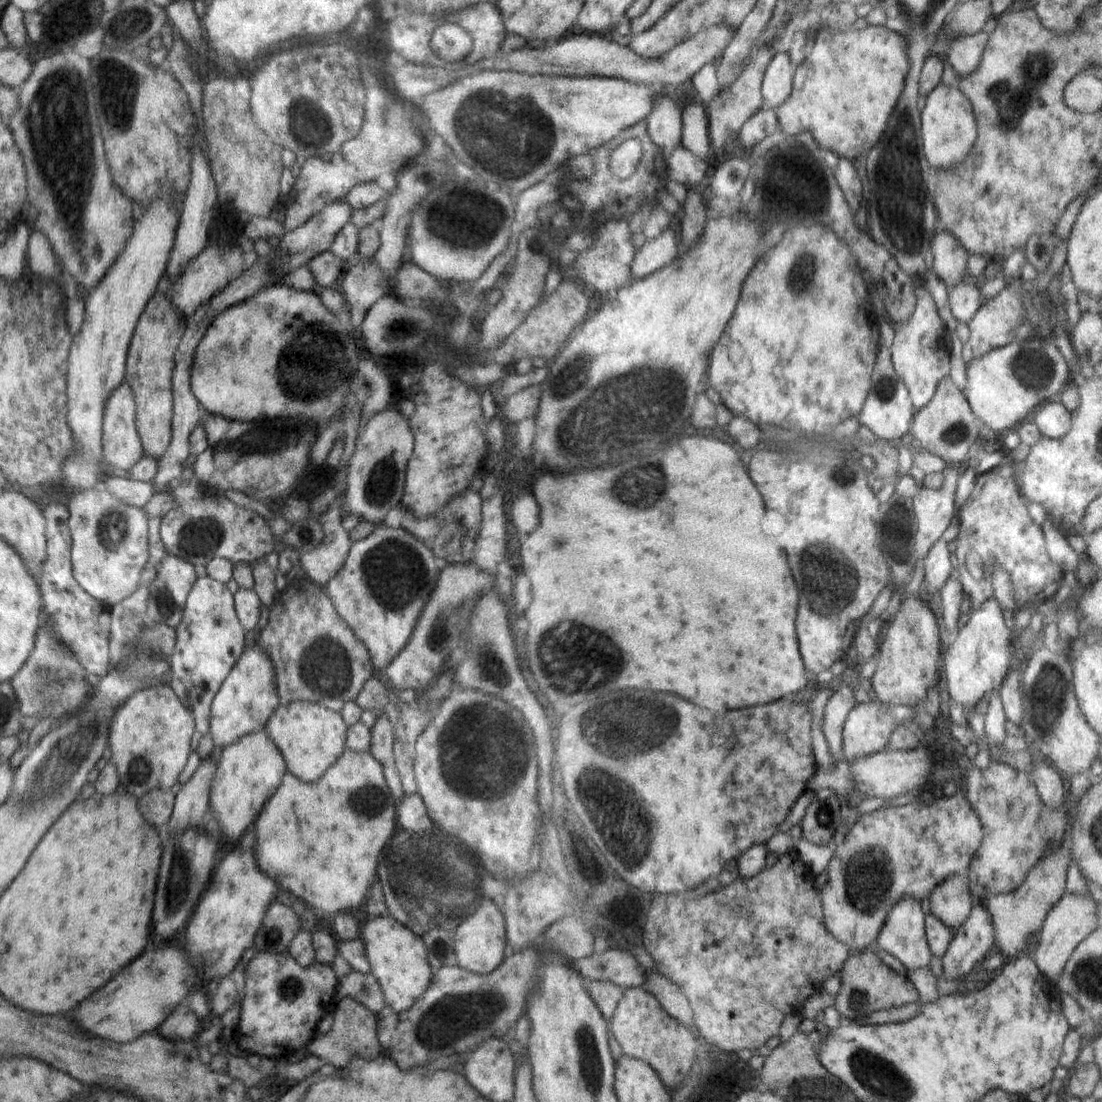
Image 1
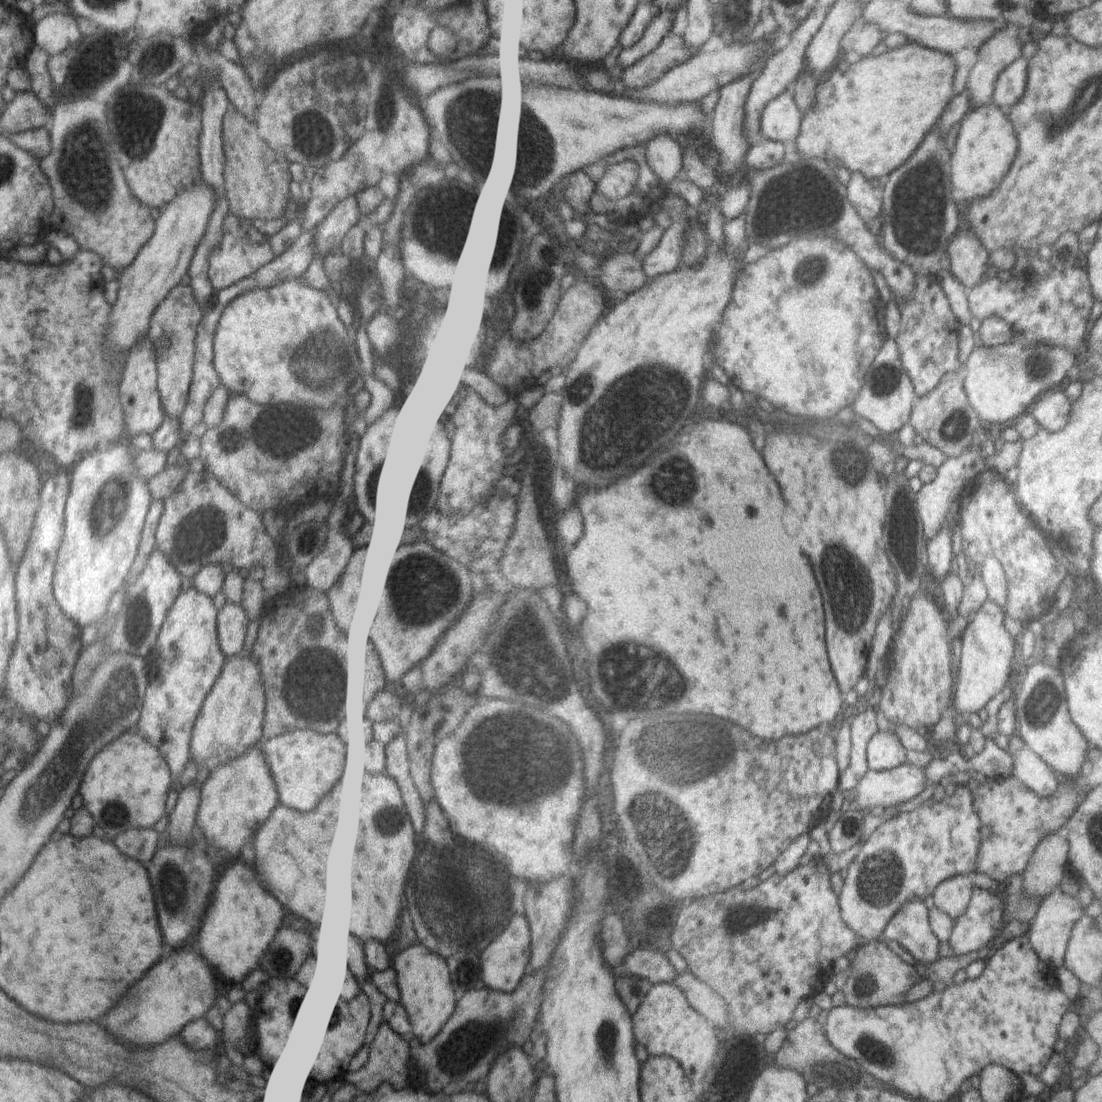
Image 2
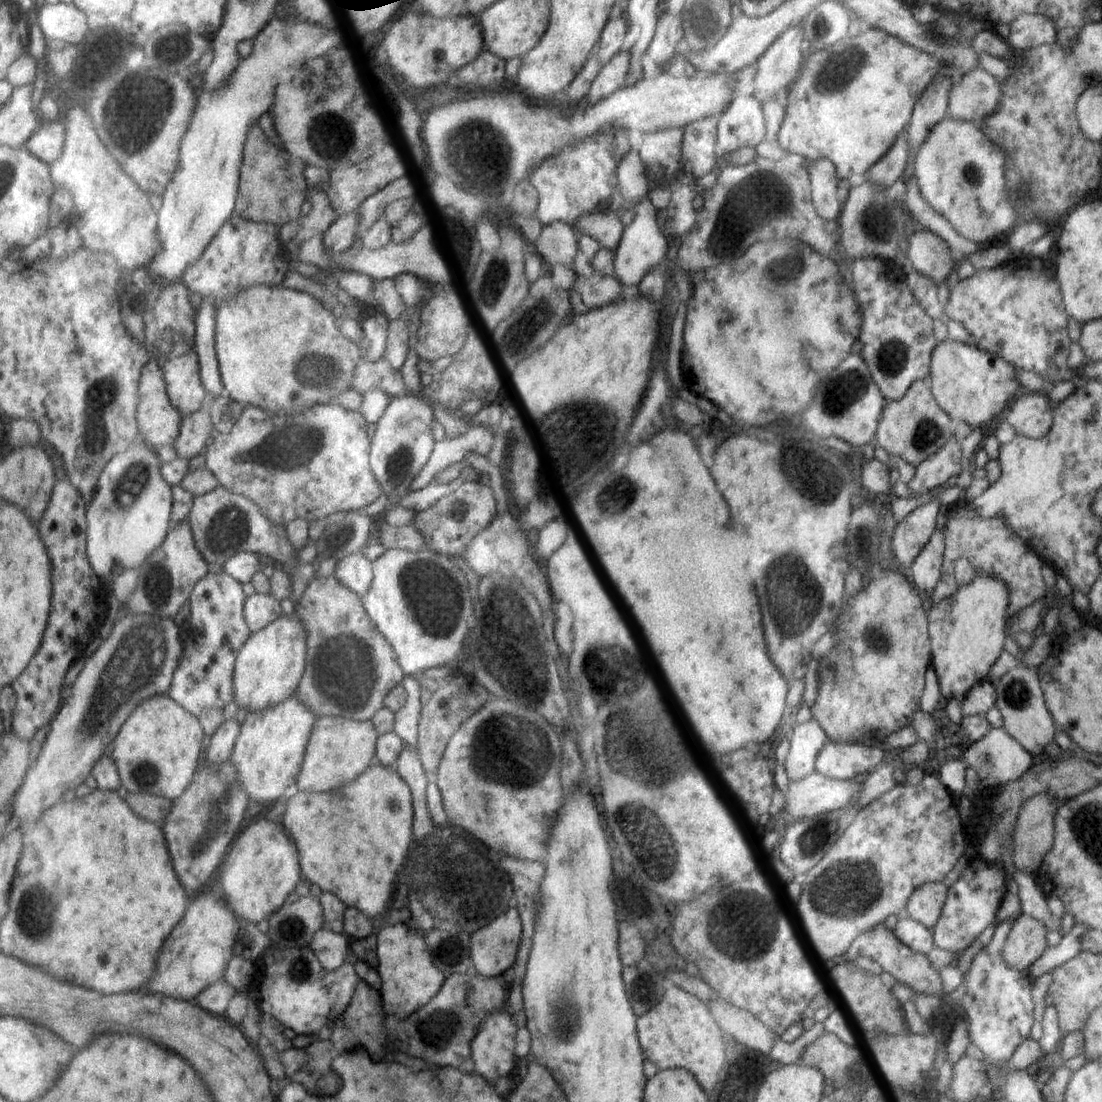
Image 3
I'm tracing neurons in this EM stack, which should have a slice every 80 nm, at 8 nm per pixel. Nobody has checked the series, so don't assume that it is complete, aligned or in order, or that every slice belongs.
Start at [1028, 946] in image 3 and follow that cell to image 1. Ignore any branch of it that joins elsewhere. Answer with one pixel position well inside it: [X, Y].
[1072, 919]

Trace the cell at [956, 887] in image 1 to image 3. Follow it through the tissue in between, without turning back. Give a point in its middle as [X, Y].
[926, 905]

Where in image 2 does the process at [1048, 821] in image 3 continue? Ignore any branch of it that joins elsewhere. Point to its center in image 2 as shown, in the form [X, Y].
[1048, 866]

